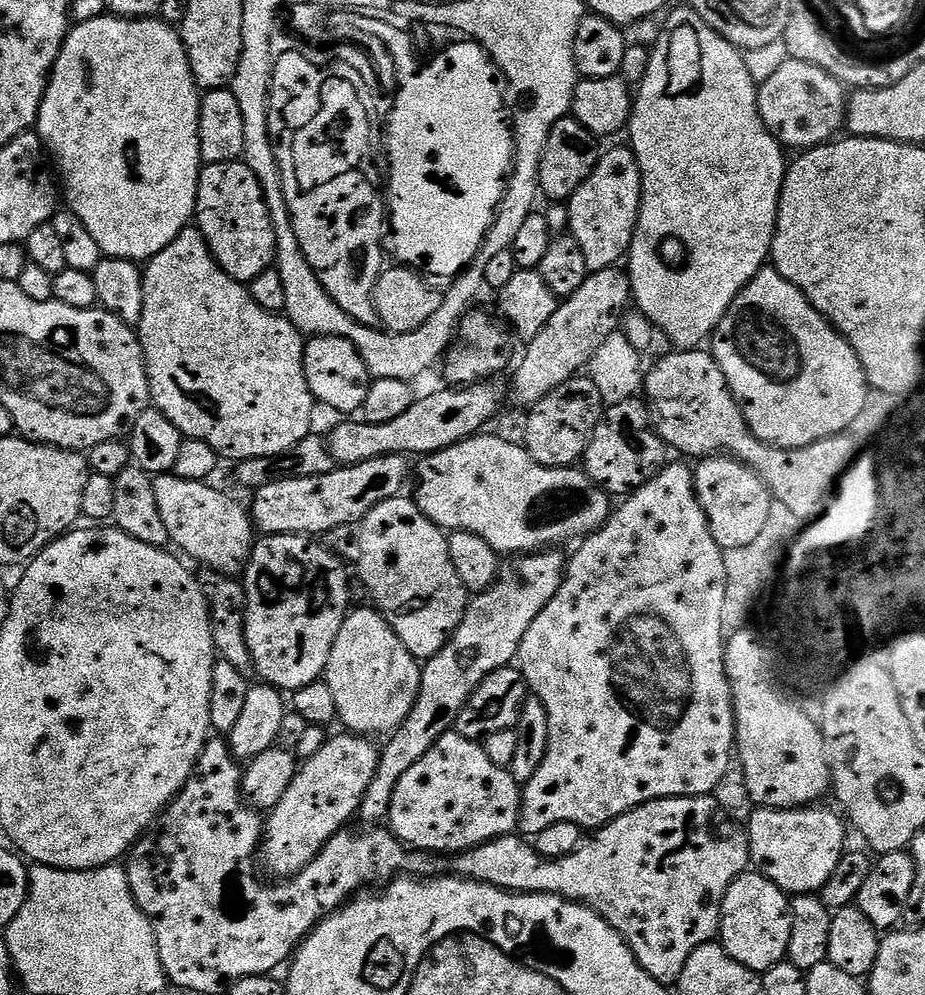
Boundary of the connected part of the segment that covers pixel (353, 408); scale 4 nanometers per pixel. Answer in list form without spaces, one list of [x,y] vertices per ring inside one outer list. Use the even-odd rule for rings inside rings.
[[[341,336],[311,337],[304,345],[304,369],[313,401],[320,403],[321,400],[336,412],[348,412],[344,414],[356,414],[363,409],[373,379],[368,375],[366,362],[362,362],[349,340]]]

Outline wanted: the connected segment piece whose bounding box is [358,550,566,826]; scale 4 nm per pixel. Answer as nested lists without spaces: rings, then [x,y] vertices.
[[[545,550],[509,555],[501,563],[500,573],[496,576],[495,582],[485,592],[477,592],[469,599],[466,614],[458,630],[454,630],[454,634],[446,642],[446,646],[442,646],[442,650],[438,650],[438,654],[434,654],[429,660],[423,661],[420,669],[420,689],[418,698],[414,702],[414,710],[410,710],[408,717],[387,737],[388,745],[380,748],[378,770],[366,794],[360,800],[358,816],[359,819],[364,819],[365,825],[379,825],[387,817],[394,798],[394,790],[398,782],[402,782],[402,774],[406,774],[406,770],[410,770],[414,762],[421,760],[426,755],[426,750],[430,750],[430,746],[434,746],[434,742],[442,738],[442,734],[455,729],[458,714],[462,714],[462,706],[466,706],[470,694],[474,694],[474,690],[478,690],[481,682],[490,674],[494,674],[494,670],[509,667],[519,657],[520,643],[522,638],[526,638],[526,630],[534,626],[534,618],[538,618],[538,614],[546,610],[550,598],[558,594],[564,581],[566,556],[560,552],[563,551]]]

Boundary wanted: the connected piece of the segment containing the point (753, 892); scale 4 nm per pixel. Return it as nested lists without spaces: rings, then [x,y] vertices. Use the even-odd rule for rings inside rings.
[[[746,870],[733,880],[726,890],[720,907],[720,935],[718,942],[742,966],[763,974],[770,966],[785,963],[790,946],[792,913],[789,893],[783,892],[755,870]]]

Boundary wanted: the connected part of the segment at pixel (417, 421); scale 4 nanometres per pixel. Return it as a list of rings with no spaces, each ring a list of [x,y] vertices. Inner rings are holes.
[[[495,379],[482,384],[444,386],[441,392],[421,395],[406,410],[406,414],[381,424],[366,424],[356,418],[348,418],[327,437],[328,448],[334,454],[337,465],[361,464],[379,456],[403,456],[423,458],[431,452],[446,450],[463,440],[477,435],[496,415],[506,400],[506,388]],[[357,420],[357,421],[356,421]]]

